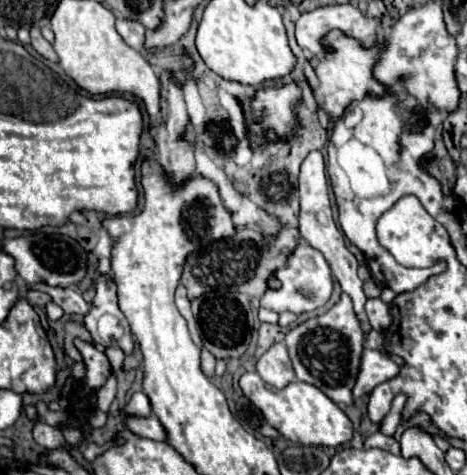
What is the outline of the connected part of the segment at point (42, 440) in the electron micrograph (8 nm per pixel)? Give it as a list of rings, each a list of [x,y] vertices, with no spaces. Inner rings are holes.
[[[43,422],[34,424],[32,435],[35,442],[47,450],[66,445],[62,430],[58,427],[49,426]]]

